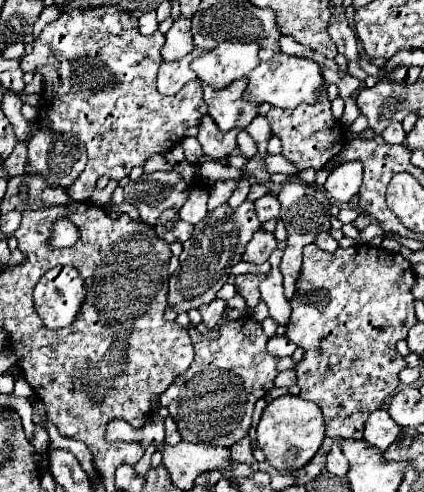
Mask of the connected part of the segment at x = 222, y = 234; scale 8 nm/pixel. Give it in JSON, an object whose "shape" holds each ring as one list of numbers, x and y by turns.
{"shape":[[245,199,237,209,221,205,215,211,207,213,207,217,195,225,193,237,183,243,183,251,179,255,181,265,169,279,169,305,177,313,183,313,211,303,215,299,215,293,227,283,231,267,241,261,245,243,249,243,253,233,259,229,261,223,255,213,255,203,249,199]]}

